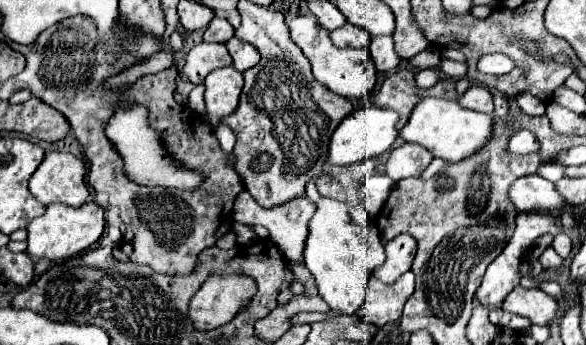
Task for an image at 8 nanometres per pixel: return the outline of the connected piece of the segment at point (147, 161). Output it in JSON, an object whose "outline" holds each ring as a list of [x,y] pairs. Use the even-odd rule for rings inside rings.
{"outline":[[[132,106],[132,110],[116,110],[116,114],[106,124],[106,136],[118,148],[124,158],[126,174],[138,184],[162,184],[166,188],[180,188],[180,190],[194,190],[200,186],[202,176],[190,170],[180,168],[174,160],[166,158],[166,150],[158,132],[148,126],[148,110],[144,106]]]}

